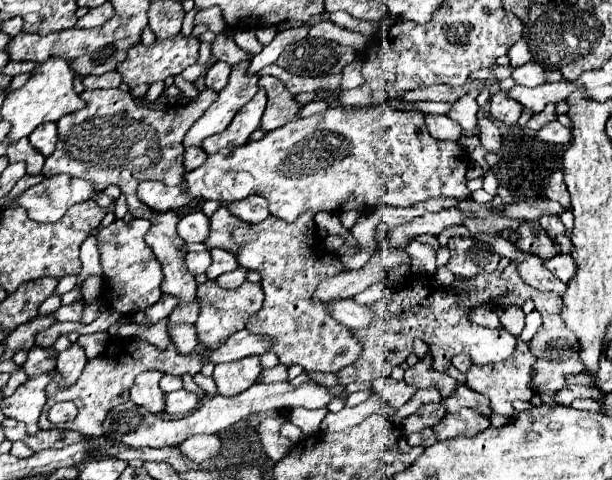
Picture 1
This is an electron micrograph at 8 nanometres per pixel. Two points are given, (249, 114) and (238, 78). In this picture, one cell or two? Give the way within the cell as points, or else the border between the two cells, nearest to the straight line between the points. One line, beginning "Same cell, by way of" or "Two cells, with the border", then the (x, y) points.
Two cells, with the border (201, 147), (204, 139), (222, 133), (226, 127), (230, 126), (236, 113), (248, 101), (254, 98), (259, 88)

